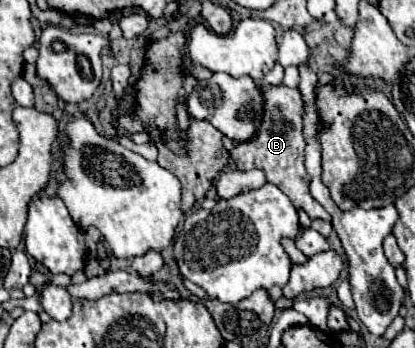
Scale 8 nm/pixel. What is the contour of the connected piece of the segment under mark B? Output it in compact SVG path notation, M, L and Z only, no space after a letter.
M259 84L259 94L263 98L263 118L257 126L257 132L251 140L235 144L235 148L229 152L231 158L237 164L237 170L249 172L249 170L263 170L269 184L275 184L297 210L305 210L311 220L321 218L329 222L329 212L311 196L309 184L311 176L305 168L305 136L303 136L303 114L305 114L305 102L299 92L299 88L289 88L285 84L271 86L271 84Z

